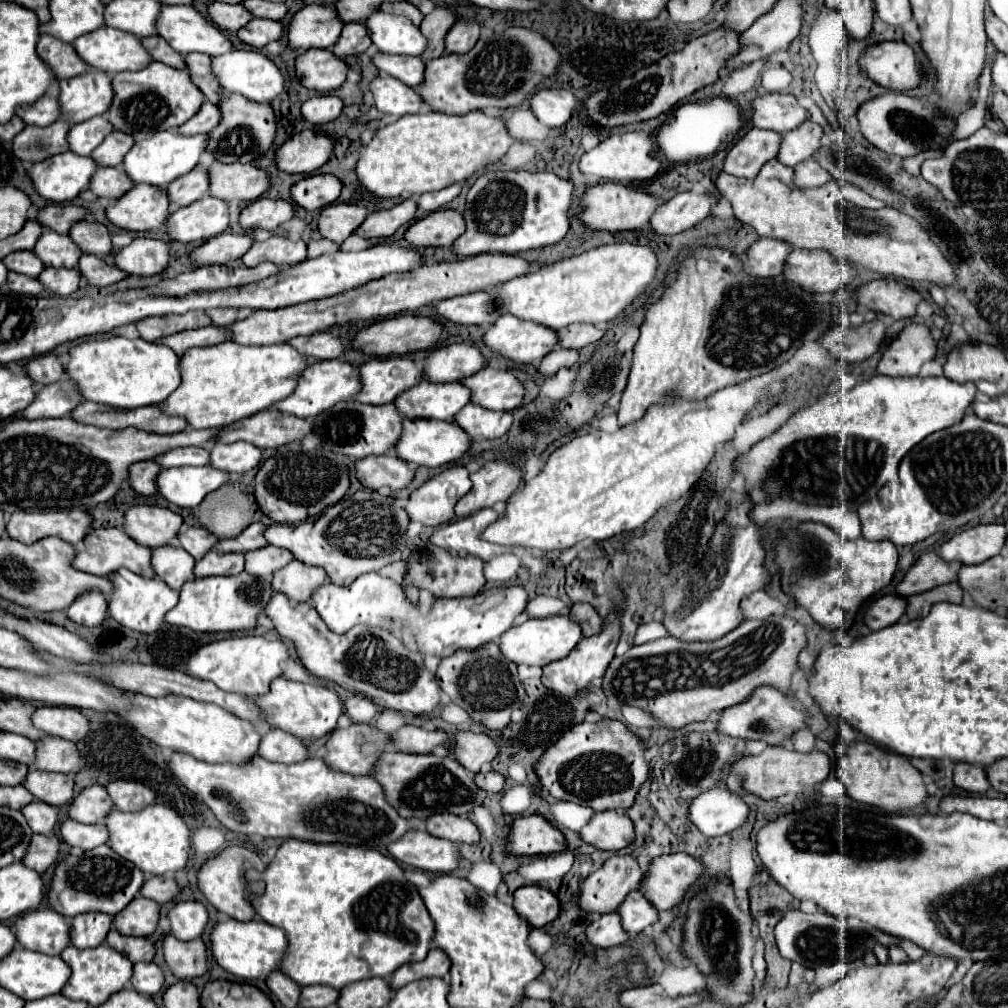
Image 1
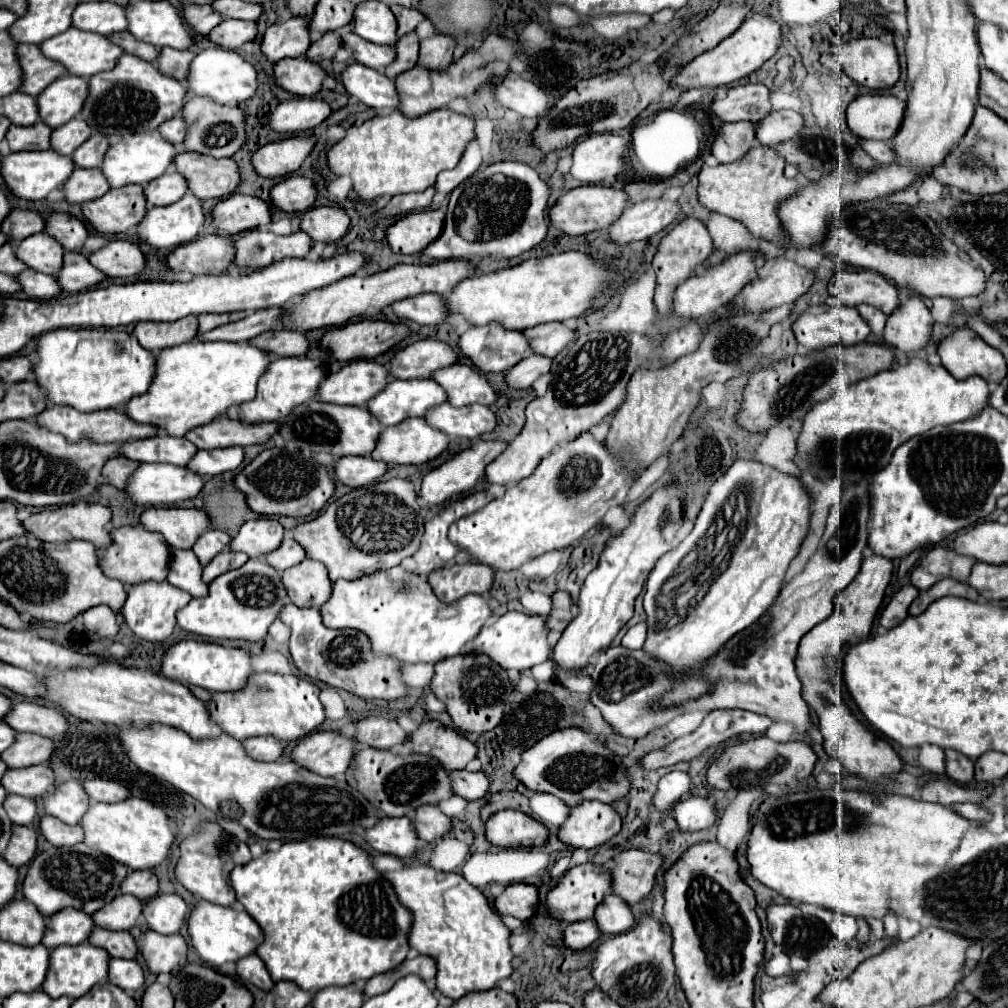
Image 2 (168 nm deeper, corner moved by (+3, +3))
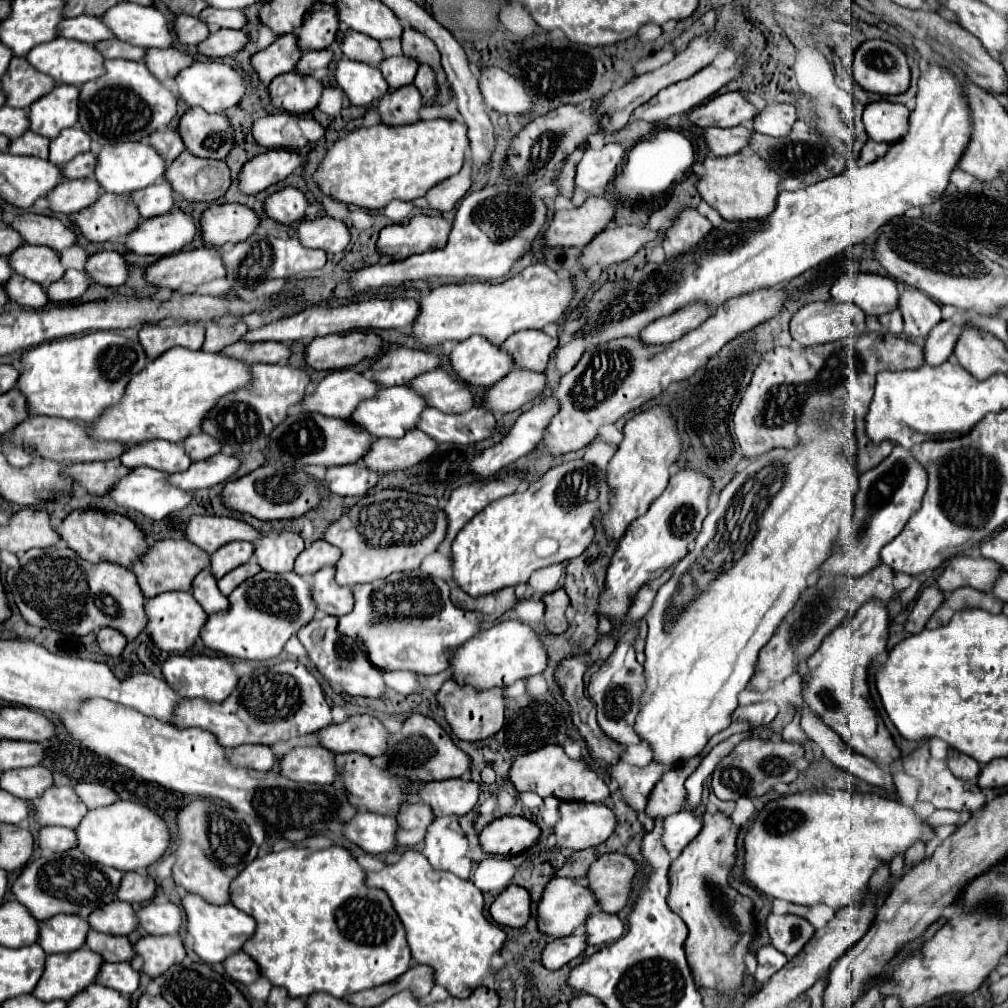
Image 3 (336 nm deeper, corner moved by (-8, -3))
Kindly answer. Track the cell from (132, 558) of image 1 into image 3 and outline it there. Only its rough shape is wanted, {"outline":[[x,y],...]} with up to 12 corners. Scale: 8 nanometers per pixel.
{"outline":[[157,540],[133,572],[145,598],[191,590],[209,554]]}

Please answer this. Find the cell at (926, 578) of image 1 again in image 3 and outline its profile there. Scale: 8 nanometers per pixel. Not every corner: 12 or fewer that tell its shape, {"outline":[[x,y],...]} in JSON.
{"outline":[[953,556],[937,578],[943,594],[961,586],[989,592],[993,560]]}

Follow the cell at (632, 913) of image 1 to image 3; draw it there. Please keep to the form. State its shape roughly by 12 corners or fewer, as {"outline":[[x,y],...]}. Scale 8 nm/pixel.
{"outline":[[595,908],[587,918],[589,944],[609,944],[625,934],[617,914]]}

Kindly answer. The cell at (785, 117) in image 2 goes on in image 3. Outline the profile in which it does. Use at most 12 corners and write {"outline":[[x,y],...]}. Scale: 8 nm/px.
{"outline":[[791,104],[765,106],[753,130],[773,138],[791,132]]}

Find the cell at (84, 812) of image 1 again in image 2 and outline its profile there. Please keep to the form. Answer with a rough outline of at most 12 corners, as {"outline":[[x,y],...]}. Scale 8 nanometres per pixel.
{"outline":[[58,784],[44,796],[44,812],[78,824],[88,806],[82,784]]}

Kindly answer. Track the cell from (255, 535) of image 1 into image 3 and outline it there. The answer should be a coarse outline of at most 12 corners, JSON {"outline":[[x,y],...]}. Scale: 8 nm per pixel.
{"outline":[[277,532],[255,542],[263,570],[293,570],[305,544],[299,534]]}

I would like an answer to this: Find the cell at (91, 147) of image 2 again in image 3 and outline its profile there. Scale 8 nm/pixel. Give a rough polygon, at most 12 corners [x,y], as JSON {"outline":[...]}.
{"outline":[[83,152],[63,166],[65,178],[93,178],[97,154]]}

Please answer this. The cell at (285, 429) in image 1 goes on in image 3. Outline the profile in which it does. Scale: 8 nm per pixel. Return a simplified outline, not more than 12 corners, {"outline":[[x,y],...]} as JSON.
{"outline":[[203,432],[185,438],[183,446],[197,462],[219,454],[223,444]]}

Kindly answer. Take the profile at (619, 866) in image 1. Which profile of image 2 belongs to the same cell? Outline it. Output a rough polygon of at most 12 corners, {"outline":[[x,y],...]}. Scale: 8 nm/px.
{"outline":[[566,870],[546,894],[560,922],[592,920],[610,890],[610,870]]}

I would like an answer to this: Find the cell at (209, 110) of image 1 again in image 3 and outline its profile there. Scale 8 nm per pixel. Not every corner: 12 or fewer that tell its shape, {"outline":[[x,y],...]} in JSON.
{"outline":[[159,130],[149,144],[173,162],[185,150],[177,130]]}

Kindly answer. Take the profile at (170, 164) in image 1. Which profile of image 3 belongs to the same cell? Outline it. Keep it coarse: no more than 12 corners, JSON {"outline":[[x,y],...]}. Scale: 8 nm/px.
{"outline":[[149,138],[102,146],[95,178],[131,194],[163,182],[167,160]]}

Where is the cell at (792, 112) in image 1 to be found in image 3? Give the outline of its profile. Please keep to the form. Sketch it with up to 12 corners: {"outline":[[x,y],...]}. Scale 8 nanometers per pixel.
{"outline":[[727,92],[697,106],[689,120],[701,128],[733,128],[761,110],[745,92]]}

